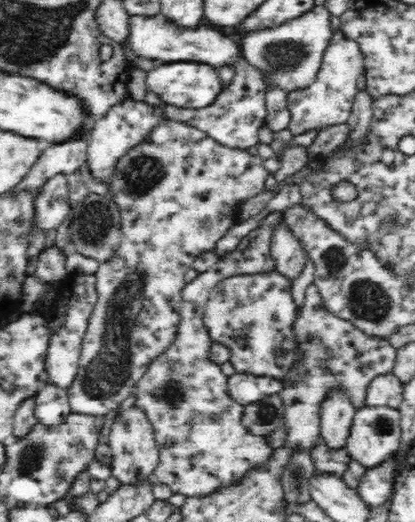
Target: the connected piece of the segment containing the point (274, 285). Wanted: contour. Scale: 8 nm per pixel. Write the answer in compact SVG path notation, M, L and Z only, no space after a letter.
M275 271L227 277L222 280L219 287L224 298L208 299L205 307L204 323L212 339L230 347L232 354L229 360L235 371L283 378L298 359L298 334L294 326L299 313L291 295L292 283Z

